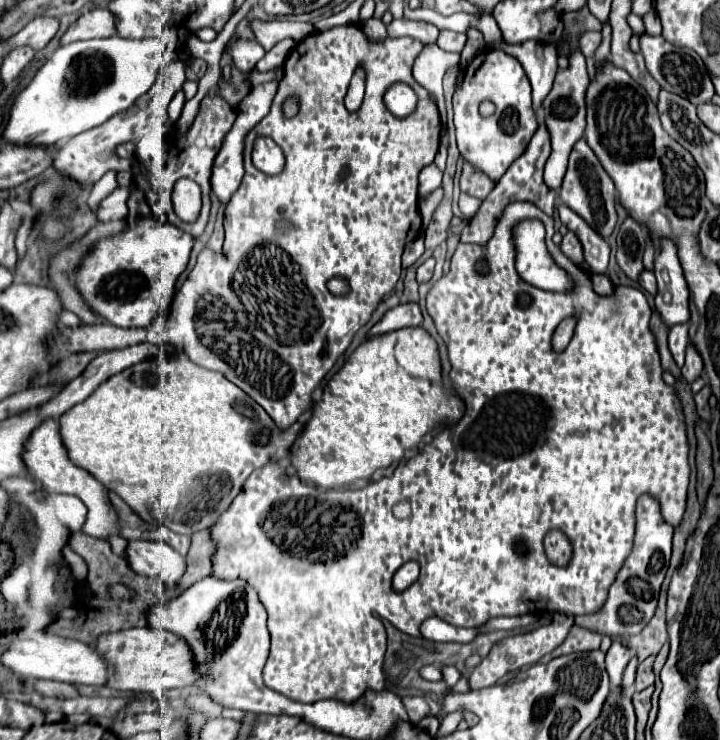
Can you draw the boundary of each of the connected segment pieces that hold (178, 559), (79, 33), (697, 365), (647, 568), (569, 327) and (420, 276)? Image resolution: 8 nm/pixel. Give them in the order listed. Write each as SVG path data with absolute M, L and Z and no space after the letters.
M131 540L127 546L127 560L137 574L149 576L167 588L175 588L187 568L185 558L165 542Z
M93 8L69 26L69 30L61 38L61 44L75 40L89 40L89 38L109 38L115 34L115 26L117 26L117 18L111 10Z
M689 342L687 344L687 358L685 358L685 366L681 368L681 374L693 382L697 376L701 376L703 372L703 362L701 362L701 354L697 352L697 348Z
M643 494L637 500L637 532L631 556L625 560L615 582L609 588L609 598L601 612L589 616L575 616L575 624L591 632L601 632L601 636L627 638L639 634L647 622L653 618L659 598L659 588L669 568L673 548L673 526L669 526L661 516L661 504L651 496Z
M569 318L569 320L563 320L559 326L557 326L557 332L553 336L553 346L555 350L563 350L569 340L571 340L571 334L573 334L573 328L575 328L575 320Z
M425 260L419 268L417 268L417 282L429 282L431 276L433 276L433 266L435 266L435 260Z

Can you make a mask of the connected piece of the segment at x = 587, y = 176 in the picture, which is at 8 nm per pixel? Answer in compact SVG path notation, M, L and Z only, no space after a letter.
M585 138L577 140L571 156L569 156L569 168L563 178L563 186L559 190L559 198L573 210L577 212L593 230L597 230L603 238L607 238L615 224L617 224L617 212L615 212L615 184L601 166L599 158L595 152L589 148Z

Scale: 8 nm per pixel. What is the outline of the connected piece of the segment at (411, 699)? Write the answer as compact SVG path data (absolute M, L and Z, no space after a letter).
M405 696L403 698L403 706L407 708L407 714L409 714L409 720L413 724L417 724L423 716L429 714L429 706L425 702L423 696Z

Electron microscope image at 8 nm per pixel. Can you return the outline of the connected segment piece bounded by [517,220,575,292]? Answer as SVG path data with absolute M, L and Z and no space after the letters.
M525 220L517 224L517 272L525 282L549 292L571 292L575 286L569 272L557 266L557 262L549 254L545 246L545 228L537 220Z

